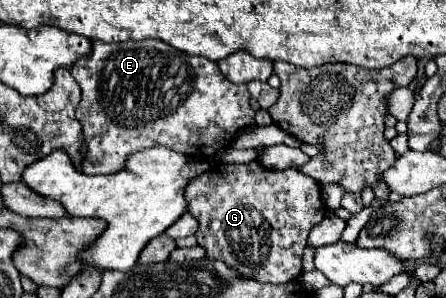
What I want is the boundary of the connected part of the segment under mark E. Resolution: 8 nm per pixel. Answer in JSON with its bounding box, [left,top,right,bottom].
[71,39,255,175]

